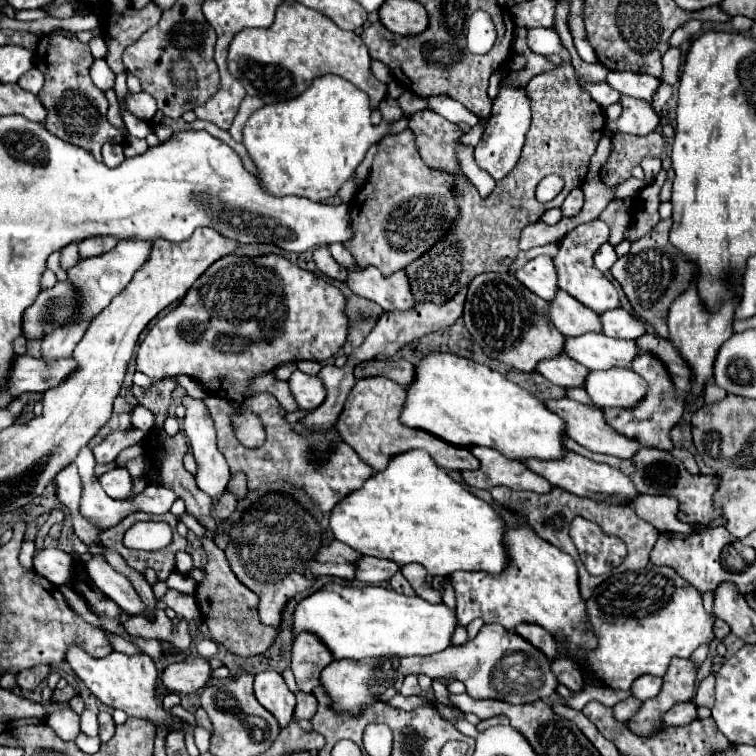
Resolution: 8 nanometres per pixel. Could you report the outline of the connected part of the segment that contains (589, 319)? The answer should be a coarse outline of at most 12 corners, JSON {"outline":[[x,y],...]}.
{"outline":[[561,290],[549,318],[563,336],[601,332],[597,312]]}

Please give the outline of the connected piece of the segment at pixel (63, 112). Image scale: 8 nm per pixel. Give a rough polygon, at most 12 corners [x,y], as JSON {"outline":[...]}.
{"outline":[[76,37],[37,45],[43,126],[101,158],[123,142],[91,82],[94,58]]}

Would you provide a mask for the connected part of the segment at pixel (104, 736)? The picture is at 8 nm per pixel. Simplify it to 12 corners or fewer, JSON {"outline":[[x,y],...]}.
{"outline":[[99,712],[99,738],[111,740],[115,720],[109,712]]}

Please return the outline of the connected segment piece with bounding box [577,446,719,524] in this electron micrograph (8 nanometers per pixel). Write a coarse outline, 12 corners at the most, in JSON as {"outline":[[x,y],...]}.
{"outline":[[641,448],[633,458],[577,454],[621,470],[639,494],[679,500],[677,518],[719,518],[719,478],[691,474],[671,452]]}

